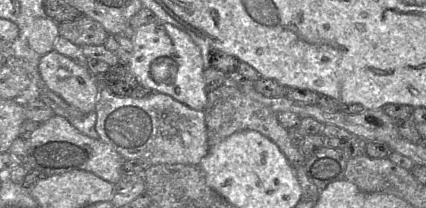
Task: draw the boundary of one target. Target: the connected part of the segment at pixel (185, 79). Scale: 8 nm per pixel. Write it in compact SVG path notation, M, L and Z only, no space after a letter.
M162 20L140 26L130 39L133 54L128 64L139 85L168 94L195 110L207 105L204 67L201 50L189 36L190 30L179 29Z

